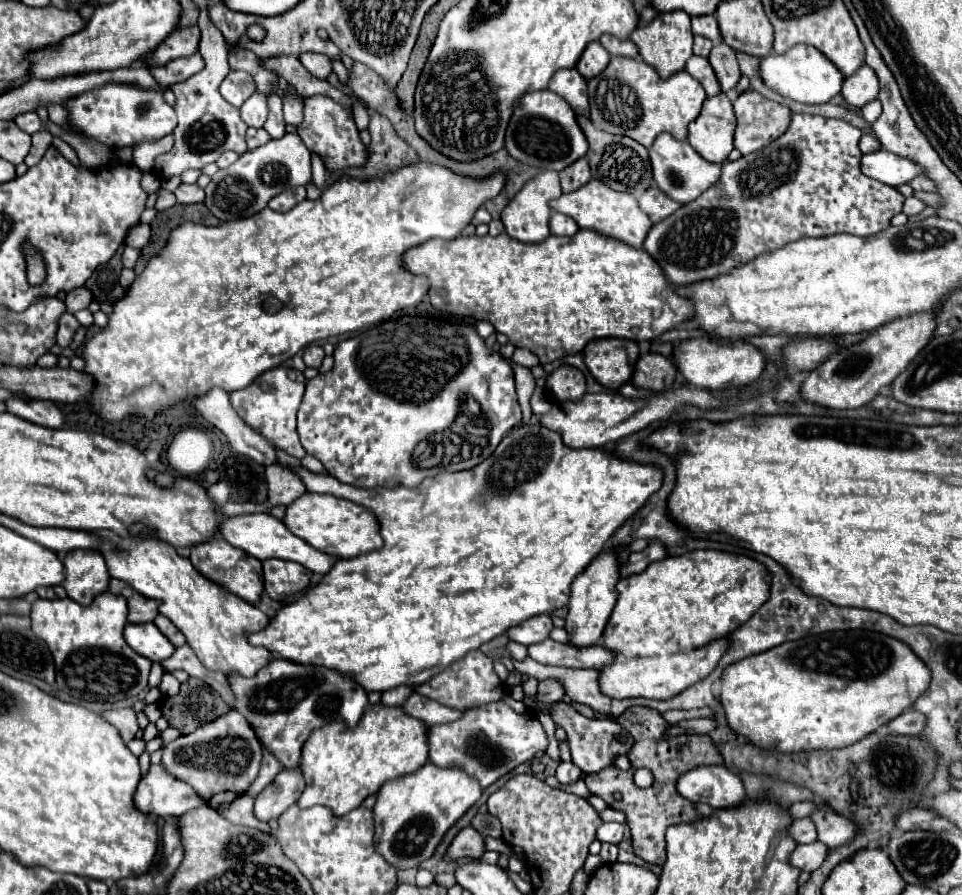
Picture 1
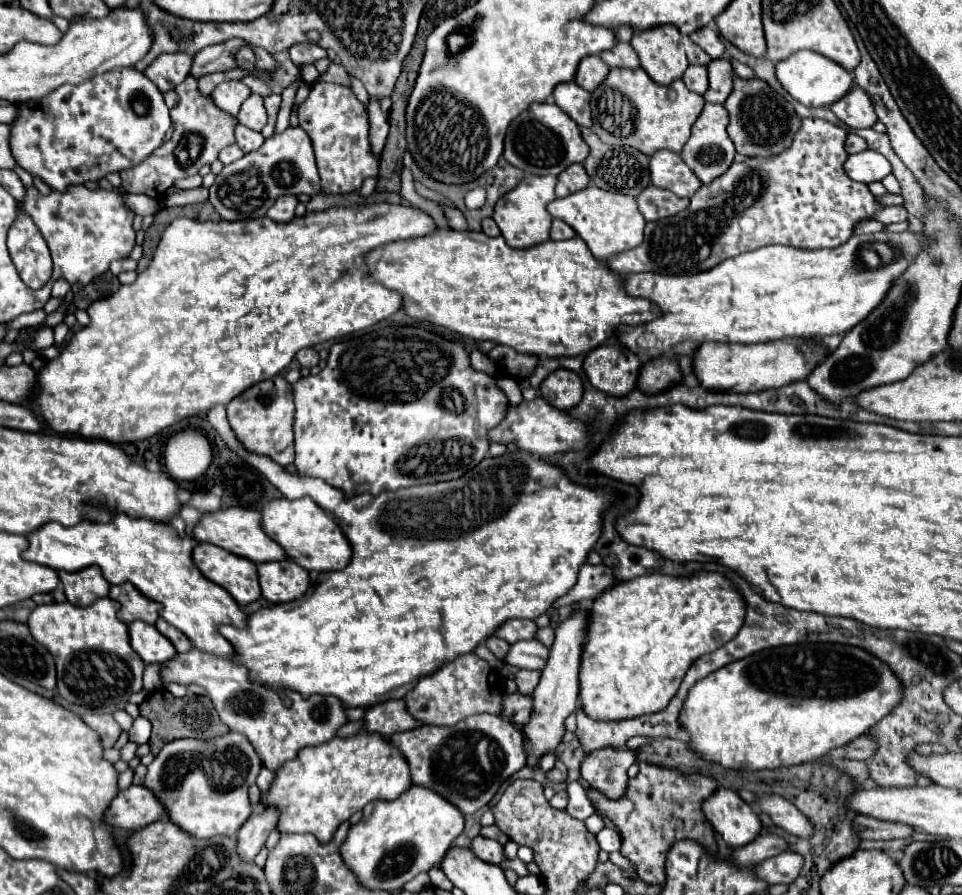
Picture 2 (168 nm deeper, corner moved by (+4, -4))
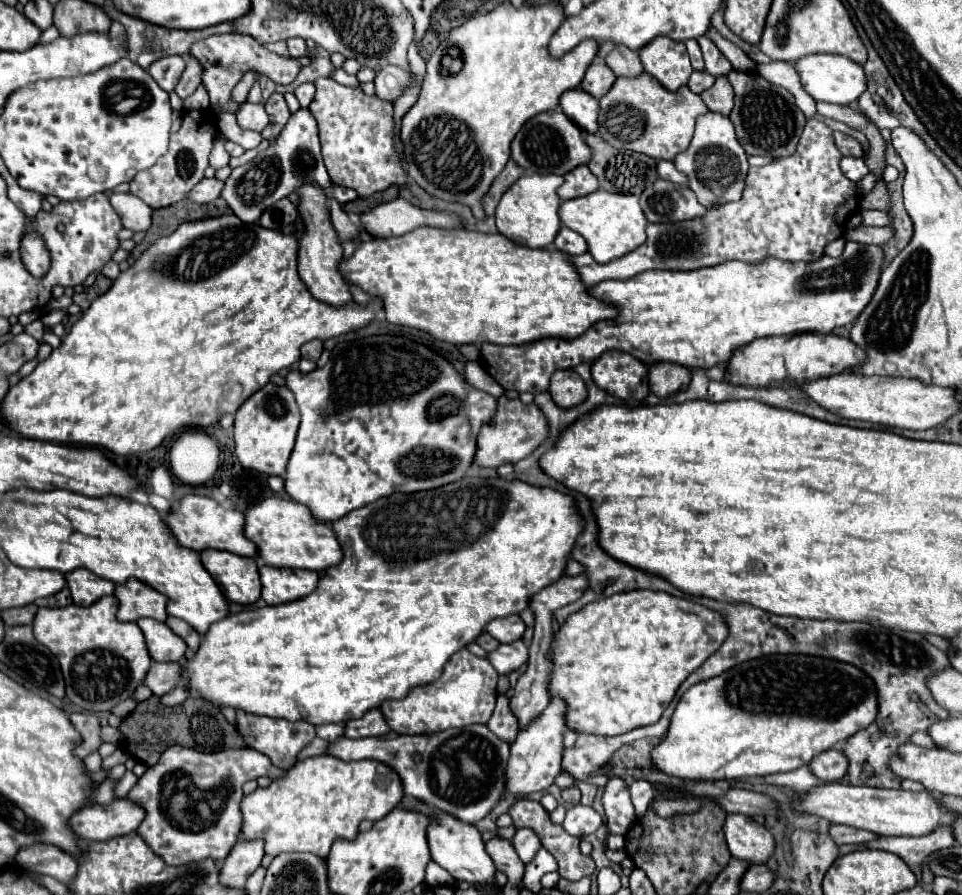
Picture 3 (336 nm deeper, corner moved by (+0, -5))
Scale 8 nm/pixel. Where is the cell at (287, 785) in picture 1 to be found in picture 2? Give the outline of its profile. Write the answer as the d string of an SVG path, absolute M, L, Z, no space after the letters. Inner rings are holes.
M265 807L261 813L253 813L243 823L243 827L237 833L239 855L243 857L243 861L253 861L255 853L259 853L269 833L277 827L277 821L279 821L279 811L275 811L275 807Z

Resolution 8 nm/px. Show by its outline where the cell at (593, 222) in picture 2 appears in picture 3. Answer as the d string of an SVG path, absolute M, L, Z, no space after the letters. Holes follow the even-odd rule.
M597 190L581 198L565 200L559 208L559 216L567 228L579 232L585 238L589 254L599 264L621 258L645 242L647 218L639 206L637 196L617 196L617 194L607 194L605 190Z

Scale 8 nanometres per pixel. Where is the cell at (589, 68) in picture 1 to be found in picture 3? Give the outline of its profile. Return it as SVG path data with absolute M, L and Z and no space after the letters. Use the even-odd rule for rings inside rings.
M595 60L589 68L587 68L587 74L581 82L581 88L589 94L593 94L595 98L601 98L605 96L611 86L615 82L615 74L611 74L611 70L607 70L607 64L601 62L601 60Z

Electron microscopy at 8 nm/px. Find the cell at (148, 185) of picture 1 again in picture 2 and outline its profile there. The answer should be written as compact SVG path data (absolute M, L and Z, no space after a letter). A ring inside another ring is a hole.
M127 195L127 207L133 207L133 211L137 211L137 215L151 215L157 213L161 209L159 199L147 197L147 195Z

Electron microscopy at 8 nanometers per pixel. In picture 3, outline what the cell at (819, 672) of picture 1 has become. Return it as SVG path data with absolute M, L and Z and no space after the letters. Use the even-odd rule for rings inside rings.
M773 654L773 656L763 656L757 660L749 660L745 664L739 664L731 670L727 670L723 676L715 676L711 680L705 680L701 684L691 686L679 700L673 716L671 716L671 724L667 730L667 736L651 750L651 762L657 770L661 770L667 776L673 778L681 778L681 780L743 780L743 778L751 778L751 776L769 776L769 774L777 774L777 772L791 772L799 766L805 766L811 762L811 758L815 754L821 754L829 748L833 748L835 744L845 742L851 734L867 728L877 714L877 694L875 694L875 684L871 682L871 678L867 678L867 674L863 674L863 670L855 668L855 666L847 666L843 662L835 662L835 660L827 660L827 658L815 658L815 656L803 656L803 654Z

